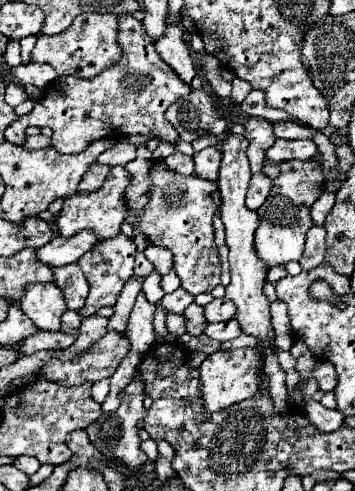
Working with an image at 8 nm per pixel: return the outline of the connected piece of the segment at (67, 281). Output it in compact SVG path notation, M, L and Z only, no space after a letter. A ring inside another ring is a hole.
M68 264L68 266L50 266L54 272L56 286L62 290L66 304L70 310L80 310L84 306L84 300L88 296L88 282L84 274L80 272L78 264Z

